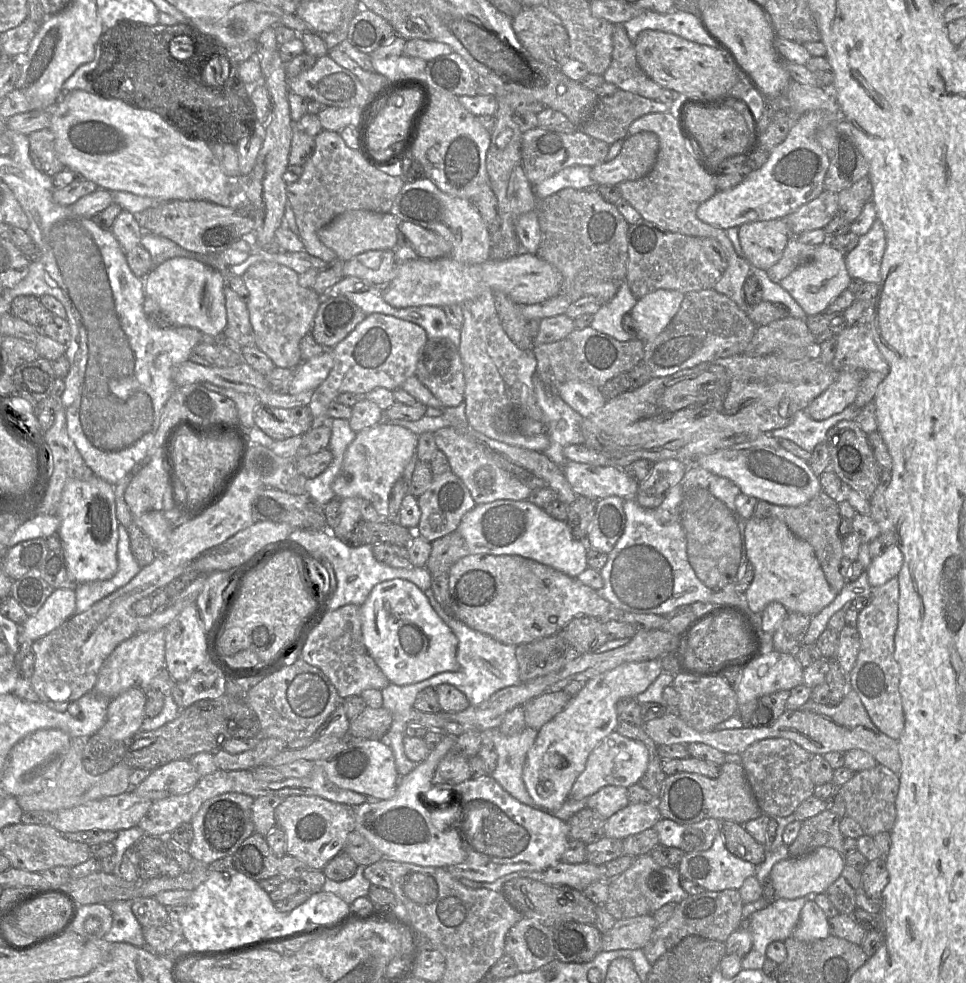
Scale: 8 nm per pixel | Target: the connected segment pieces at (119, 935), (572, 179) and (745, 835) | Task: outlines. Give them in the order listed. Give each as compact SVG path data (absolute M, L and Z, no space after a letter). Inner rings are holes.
M115 900L106 903L112 912L113 922L108 933L103 937L105 943L128 943L136 947L146 947L143 927L136 919L131 901Z
M577 165L559 171L555 175L534 185L536 198L545 199L546 197L565 188L595 188L597 190L598 185L590 176L591 168L592 167Z
M730 820L721 821L721 830L726 848L734 856L759 866L767 853L765 846L757 842L742 824Z

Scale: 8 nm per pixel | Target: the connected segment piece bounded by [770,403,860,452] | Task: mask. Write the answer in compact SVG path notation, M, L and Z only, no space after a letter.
M853 403L839 414L815 421L806 411L801 410L796 412L788 426L773 430L770 435L776 439L792 441L800 448L812 452L816 445L825 443L826 434L830 428L840 421L854 420L859 411L860 409Z

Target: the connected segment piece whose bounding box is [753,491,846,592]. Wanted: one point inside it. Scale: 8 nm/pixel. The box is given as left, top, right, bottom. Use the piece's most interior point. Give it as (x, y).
(817, 522)

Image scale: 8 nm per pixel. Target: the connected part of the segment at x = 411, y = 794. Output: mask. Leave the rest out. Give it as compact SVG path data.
M445 734L442 741L429 753L427 758L418 763L414 770L407 775L400 776L397 790L391 799L371 800L354 808L355 829L358 831L372 846L379 850L383 858L412 863L424 867L443 867L458 864L466 859L466 852L463 848L461 836L456 826L448 826L446 829L438 829L430 818L428 806L425 801L425 794L429 787L450 786L451 784L433 784L433 776L436 768L445 755L452 749L455 749L455 743L458 736Z

